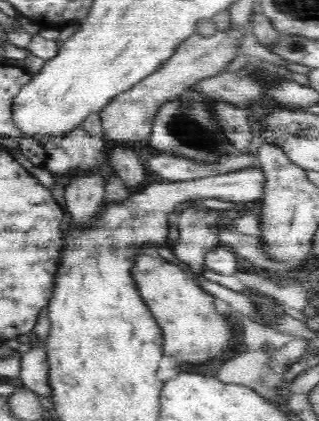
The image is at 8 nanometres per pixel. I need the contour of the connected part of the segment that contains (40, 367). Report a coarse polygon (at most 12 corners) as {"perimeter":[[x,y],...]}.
{"perimeter":[[45,344],[19,357],[19,385],[50,399]]}

